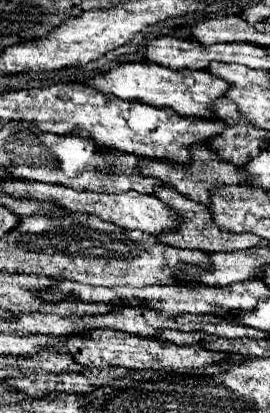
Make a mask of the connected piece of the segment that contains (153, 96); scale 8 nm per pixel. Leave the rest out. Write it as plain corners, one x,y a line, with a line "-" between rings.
125,62
117,64
109,72
97,74
85,82
87,86
99,90
99,92
111,92
123,100
143,100
153,106
167,106
173,108
181,116
199,116
199,118
211,118
211,102
213,98
223,96
223,92
229,88
225,80
215,78
207,74
205,70
169,70
161,68
157,64
149,62

